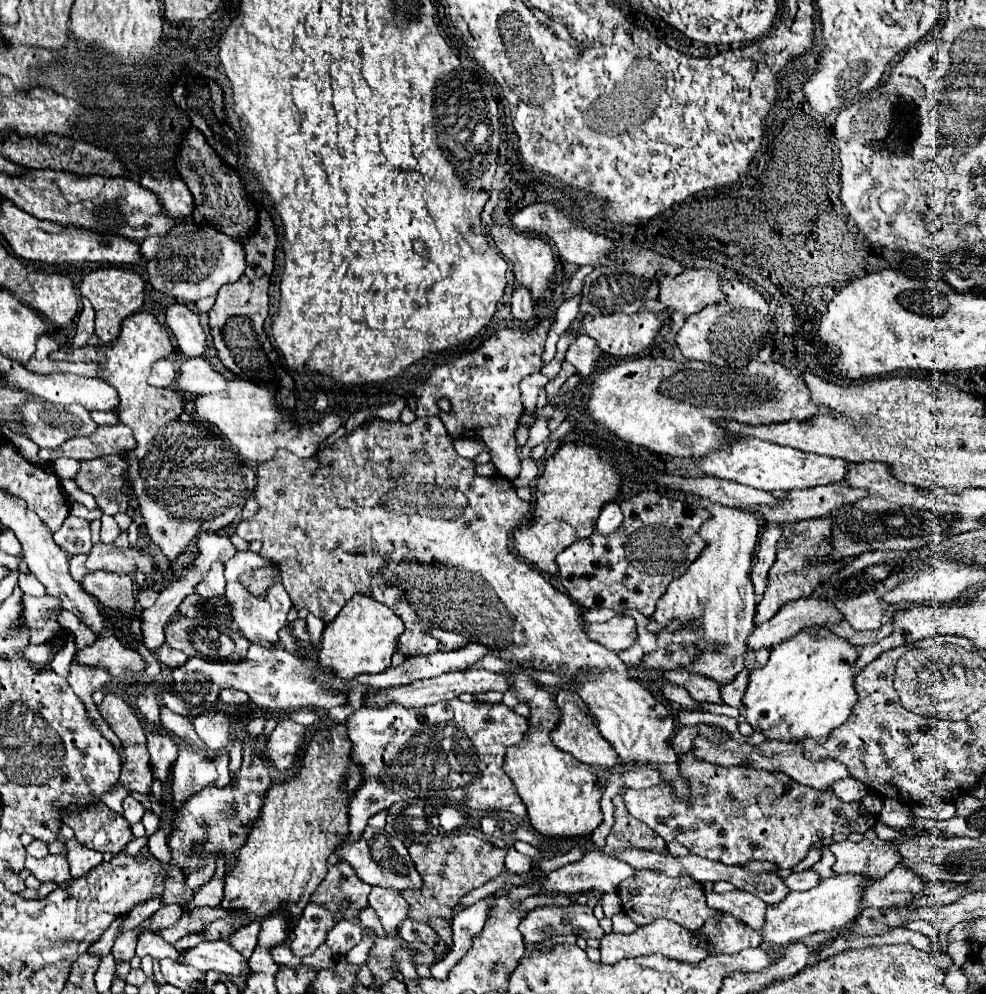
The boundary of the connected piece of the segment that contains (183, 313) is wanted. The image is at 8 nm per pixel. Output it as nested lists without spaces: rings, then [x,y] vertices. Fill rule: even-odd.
[[[182,303],[166,307],[166,325],[176,335],[178,347],[186,357],[198,357],[208,355],[210,347],[206,341],[206,335],[202,333],[200,317],[196,311],[188,309]]]

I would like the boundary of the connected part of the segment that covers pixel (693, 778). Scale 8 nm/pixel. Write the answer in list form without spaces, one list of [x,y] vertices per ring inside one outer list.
[[[688,751],[680,757],[680,771],[688,783],[692,783],[692,793],[696,795],[696,803],[692,807],[676,805],[676,799],[668,795],[668,787],[650,787],[642,791],[622,789],[622,797],[626,809],[632,817],[644,821],[650,829],[654,829],[664,841],[678,841],[686,845],[694,855],[722,861],[726,865],[744,865],[748,861],[772,861],[782,869],[796,867],[806,855],[810,845],[832,837],[834,833],[864,833],[868,831],[868,813],[862,813],[860,803],[844,803],[840,801],[832,787],[826,791],[818,791],[806,785],[796,783],[792,777],[784,775],[784,771],[764,771],[748,765],[732,765],[722,767],[716,763],[700,761],[694,751]]]

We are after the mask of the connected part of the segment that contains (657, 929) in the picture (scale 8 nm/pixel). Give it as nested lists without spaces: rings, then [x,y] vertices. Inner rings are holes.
[[[656,919],[656,923],[644,925],[630,935],[620,935],[620,933],[604,935],[604,939],[600,941],[600,953],[602,953],[602,963],[608,963],[608,965],[618,963],[620,959],[650,955],[650,953],[660,953],[660,955],[666,955],[672,959],[698,963],[712,953],[712,947],[708,947],[708,945],[710,945],[710,941],[704,933],[694,933],[694,931],[690,931],[678,923],[672,923],[668,919]],[[694,939],[698,939],[698,943],[694,943]]]

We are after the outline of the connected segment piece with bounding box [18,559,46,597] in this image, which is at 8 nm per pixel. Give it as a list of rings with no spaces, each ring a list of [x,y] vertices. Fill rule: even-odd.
[[[23,559],[20,562],[19,570],[18,585],[25,594],[35,597],[41,597],[46,594],[44,586],[37,582],[37,578],[29,572],[28,566]]]

